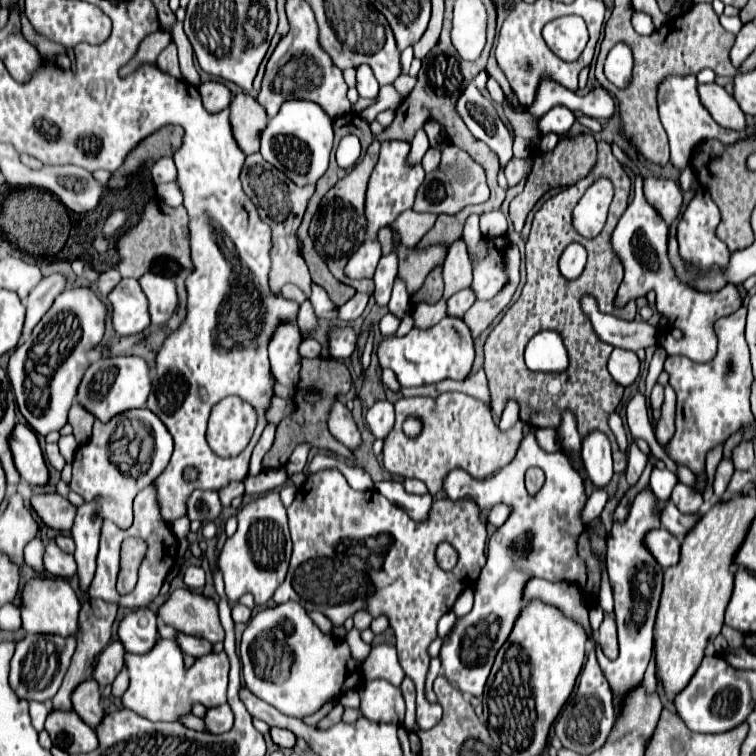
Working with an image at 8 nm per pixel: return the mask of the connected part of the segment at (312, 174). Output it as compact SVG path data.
M285 102L261 134L261 156L297 186L315 184L329 168L333 148L333 120L315 102Z

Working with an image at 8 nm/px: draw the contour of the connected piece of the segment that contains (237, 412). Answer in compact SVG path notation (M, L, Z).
M229 396L212 408L206 439L210 448L218 456L235 457L249 444L255 426L257 426L255 408L239 396Z

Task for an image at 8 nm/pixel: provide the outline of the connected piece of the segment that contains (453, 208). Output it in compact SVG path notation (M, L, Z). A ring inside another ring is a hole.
M447 146L441 152L441 168L437 172L433 172L433 174L427 174L425 186L421 186L421 190L417 192L417 202L415 202L413 210L453 216L453 214L461 212L465 206L483 204L485 200L489 200L489 188L487 188L487 182L485 182L485 170L469 154L465 154L461 148ZM439 180L443 180L447 184L437 184Z

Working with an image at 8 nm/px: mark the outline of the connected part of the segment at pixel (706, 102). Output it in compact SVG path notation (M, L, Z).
M699 84L699 96L703 106L709 110L713 120L731 130L745 130L747 120L737 100L719 84Z

